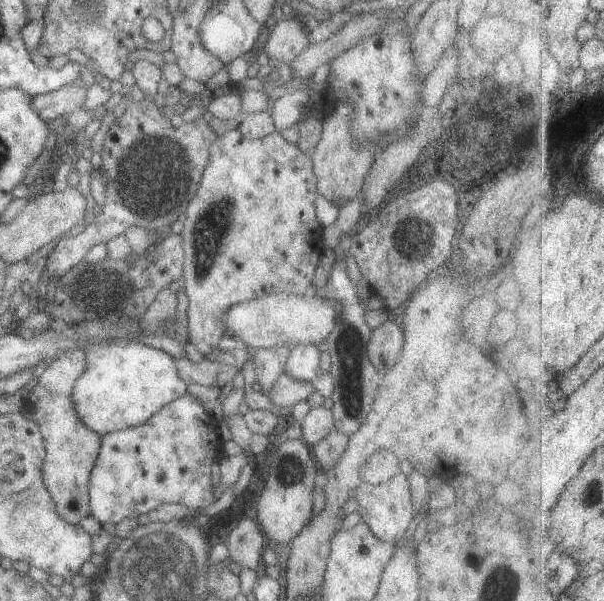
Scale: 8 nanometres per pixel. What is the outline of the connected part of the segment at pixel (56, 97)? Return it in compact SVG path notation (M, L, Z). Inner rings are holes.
M80 76L76 77L74 81L62 85L59 89L36 95L30 101L30 109L44 122L72 113L81 108L82 101L86 97L87 86Z

